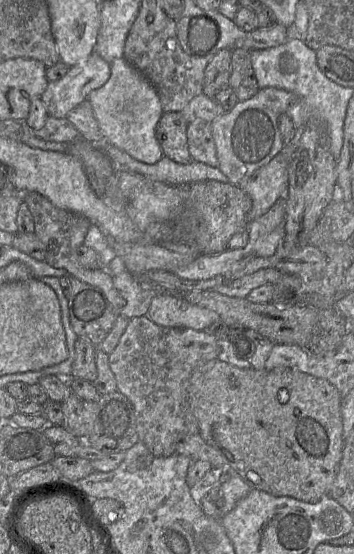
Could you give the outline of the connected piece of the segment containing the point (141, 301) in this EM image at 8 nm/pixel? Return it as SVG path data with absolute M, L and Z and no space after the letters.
M128 271L113 276L112 282L125 300L125 306L119 314L128 319L147 315L152 299L160 293L156 287L143 284L137 276Z

